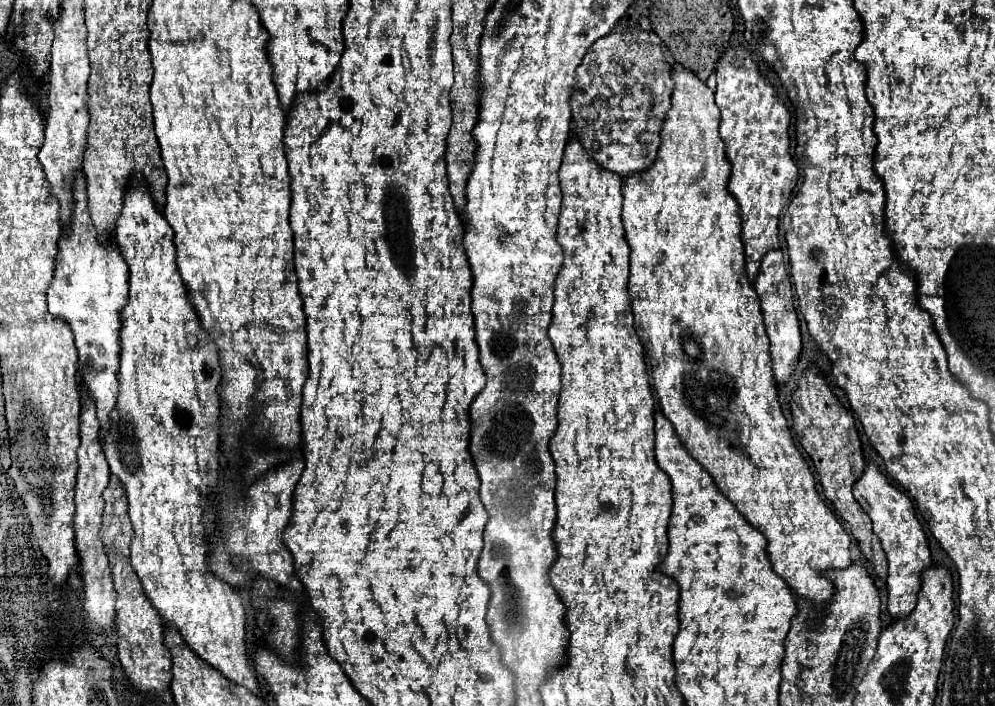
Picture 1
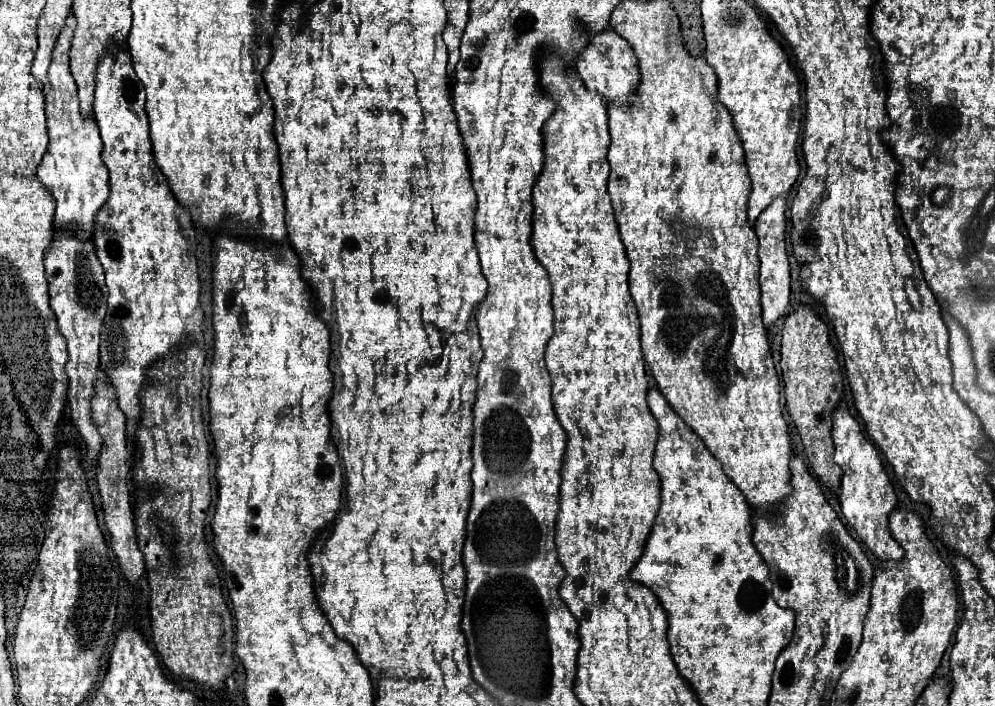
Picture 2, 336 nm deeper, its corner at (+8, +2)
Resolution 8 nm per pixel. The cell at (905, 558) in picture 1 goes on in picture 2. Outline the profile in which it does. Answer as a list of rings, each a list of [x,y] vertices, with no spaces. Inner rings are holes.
[[[844,401],[832,413],[832,439],[834,439],[834,447],[836,447],[834,461],[842,467],[838,499],[840,499],[846,521],[856,529],[862,543],[866,543],[880,561],[888,561],[888,559],[900,561],[900,557],[904,557],[904,551],[892,539],[892,535],[888,531],[888,515],[896,507],[894,487],[882,467],[878,449],[874,447],[874,443],[870,443],[862,435],[858,421],[850,415]]]

